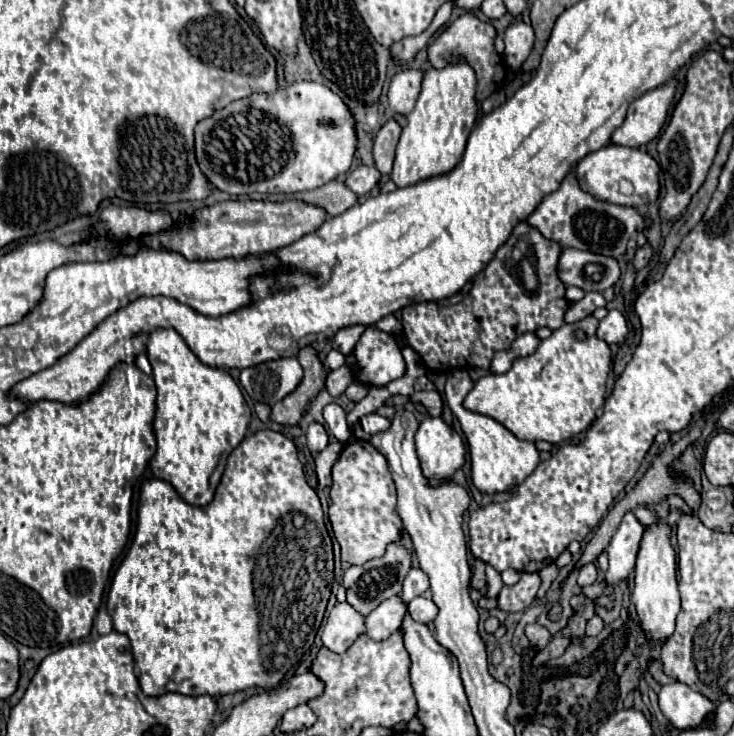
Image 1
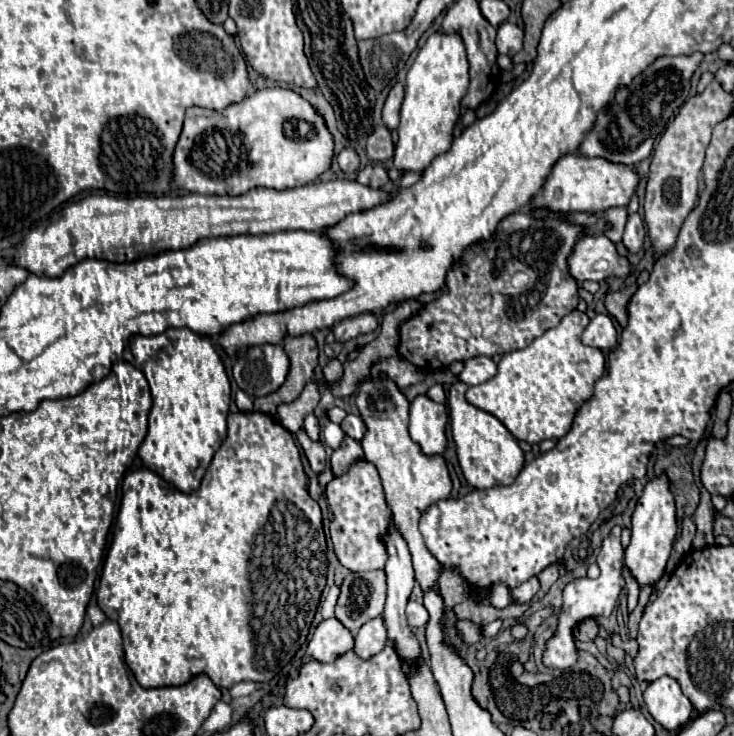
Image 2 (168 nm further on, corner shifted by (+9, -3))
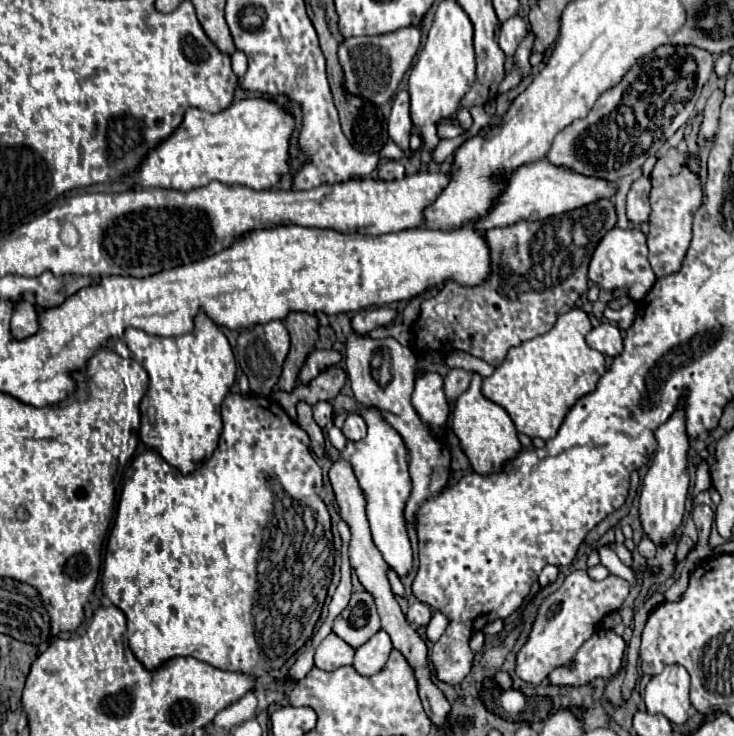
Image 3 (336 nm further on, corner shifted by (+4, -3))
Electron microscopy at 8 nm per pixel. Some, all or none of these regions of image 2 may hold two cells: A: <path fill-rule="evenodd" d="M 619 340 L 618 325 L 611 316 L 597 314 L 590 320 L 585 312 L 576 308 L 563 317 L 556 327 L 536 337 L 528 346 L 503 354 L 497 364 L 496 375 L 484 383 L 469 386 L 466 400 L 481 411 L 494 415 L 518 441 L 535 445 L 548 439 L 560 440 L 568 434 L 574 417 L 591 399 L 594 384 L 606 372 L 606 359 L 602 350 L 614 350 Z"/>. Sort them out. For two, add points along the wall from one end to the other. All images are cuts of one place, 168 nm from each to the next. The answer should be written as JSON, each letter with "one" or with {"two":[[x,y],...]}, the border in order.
{"A":{"two":[[590,320],[583,329],[580,338],[586,345],[594,346],[601,350]]}}

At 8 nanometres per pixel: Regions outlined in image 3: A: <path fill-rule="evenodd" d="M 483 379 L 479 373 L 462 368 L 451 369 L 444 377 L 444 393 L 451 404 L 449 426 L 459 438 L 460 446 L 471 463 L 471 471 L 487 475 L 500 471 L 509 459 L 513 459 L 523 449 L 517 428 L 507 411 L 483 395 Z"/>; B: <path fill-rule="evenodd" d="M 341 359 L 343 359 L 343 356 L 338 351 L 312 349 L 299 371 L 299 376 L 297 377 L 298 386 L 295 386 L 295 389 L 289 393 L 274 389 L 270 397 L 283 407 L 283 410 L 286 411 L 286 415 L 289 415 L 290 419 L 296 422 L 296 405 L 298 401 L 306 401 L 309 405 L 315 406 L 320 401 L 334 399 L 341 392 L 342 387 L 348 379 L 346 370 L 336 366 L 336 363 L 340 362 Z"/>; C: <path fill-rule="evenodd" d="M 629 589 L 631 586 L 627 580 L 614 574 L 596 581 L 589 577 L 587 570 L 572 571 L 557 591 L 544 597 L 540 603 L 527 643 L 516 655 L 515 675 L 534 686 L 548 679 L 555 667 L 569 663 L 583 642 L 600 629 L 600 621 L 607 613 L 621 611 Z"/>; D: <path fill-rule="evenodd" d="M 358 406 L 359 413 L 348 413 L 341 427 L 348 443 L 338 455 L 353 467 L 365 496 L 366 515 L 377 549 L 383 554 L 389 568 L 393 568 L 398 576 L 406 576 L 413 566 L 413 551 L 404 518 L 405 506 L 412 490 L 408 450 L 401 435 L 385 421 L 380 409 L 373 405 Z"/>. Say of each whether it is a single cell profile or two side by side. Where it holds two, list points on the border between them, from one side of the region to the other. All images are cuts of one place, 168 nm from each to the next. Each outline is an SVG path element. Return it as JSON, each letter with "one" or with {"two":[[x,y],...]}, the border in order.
{"A":{"two":[[473,372],[467,388],[452,405]]},"B":{"two":[[335,365],[324,368],[307,384],[298,384]]},"C":"one","D":{"two":[[358,413],[365,423],[365,436],[360,440],[348,442]]}}

